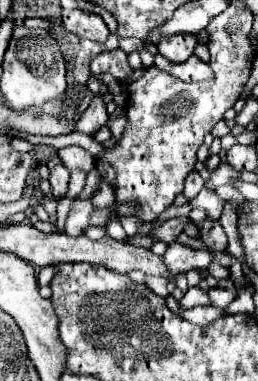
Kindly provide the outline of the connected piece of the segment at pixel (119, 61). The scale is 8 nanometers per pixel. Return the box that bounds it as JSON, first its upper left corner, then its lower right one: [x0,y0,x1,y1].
[91,48,133,82]

